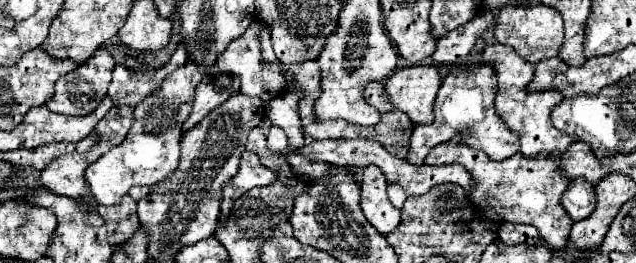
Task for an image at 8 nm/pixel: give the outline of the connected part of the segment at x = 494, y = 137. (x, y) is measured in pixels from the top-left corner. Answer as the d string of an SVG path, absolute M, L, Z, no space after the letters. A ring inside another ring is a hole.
M475 64L469 70L453 70L441 84L435 98L435 120L433 124L419 124L413 128L407 162L421 166L429 150L437 144L449 142L457 134L465 146L483 150L491 160L505 160L519 150L519 134L509 130L503 120L495 114L495 72L487 64Z

